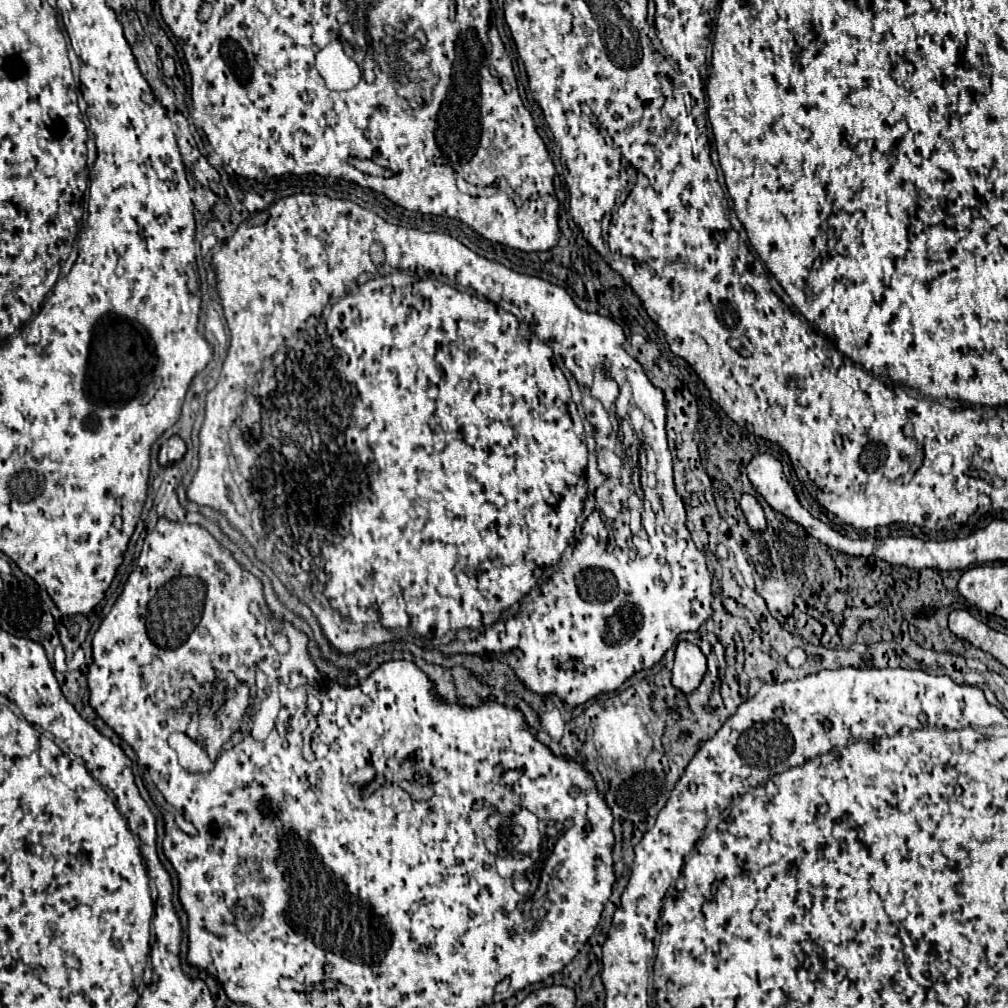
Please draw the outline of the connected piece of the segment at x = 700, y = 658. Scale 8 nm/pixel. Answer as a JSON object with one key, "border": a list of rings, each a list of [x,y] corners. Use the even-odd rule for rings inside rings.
{"border":[[[681,640],[675,650],[673,664],[673,686],[681,692],[693,692],[707,670],[707,660],[699,646]]]}

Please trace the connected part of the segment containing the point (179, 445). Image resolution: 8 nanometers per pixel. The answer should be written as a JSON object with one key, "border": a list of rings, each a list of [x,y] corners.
{"border":[[[173,436],[169,438],[163,446],[161,446],[161,452],[159,452],[159,464],[163,468],[179,462],[185,454],[185,442],[179,438],[179,436]]]}

